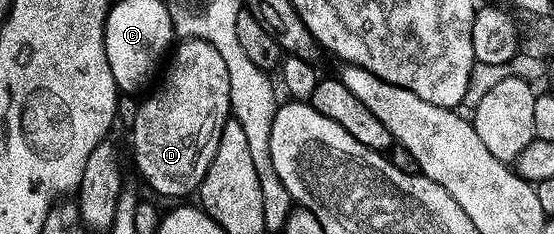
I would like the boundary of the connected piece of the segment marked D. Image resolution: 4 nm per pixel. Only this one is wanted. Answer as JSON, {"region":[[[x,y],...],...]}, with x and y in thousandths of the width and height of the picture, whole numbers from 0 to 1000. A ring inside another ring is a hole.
{"region":[[[330,167],[312,218],[305,239],[307,291],[292,359],[251,449],[242,491],[242,697],[258,774],[282,829],[314,850],[307,859],[321,859],[327,833],[348,838],[368,774],[368,739],[375,739],[383,671],[390,671],[390,620],[397,620],[401,543],[417,504],[419,479],[412,278],[404,278],[404,244],[390,226],[384,192],[374,167]]]}

